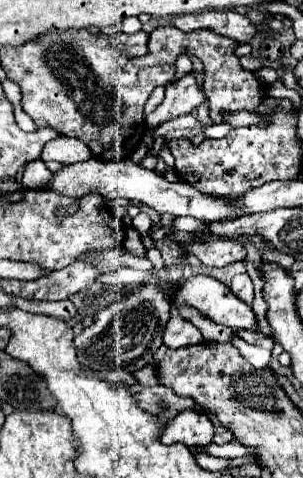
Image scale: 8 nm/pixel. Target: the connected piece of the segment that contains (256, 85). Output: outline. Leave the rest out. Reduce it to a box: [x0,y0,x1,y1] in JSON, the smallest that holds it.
[131,25,267,125]

